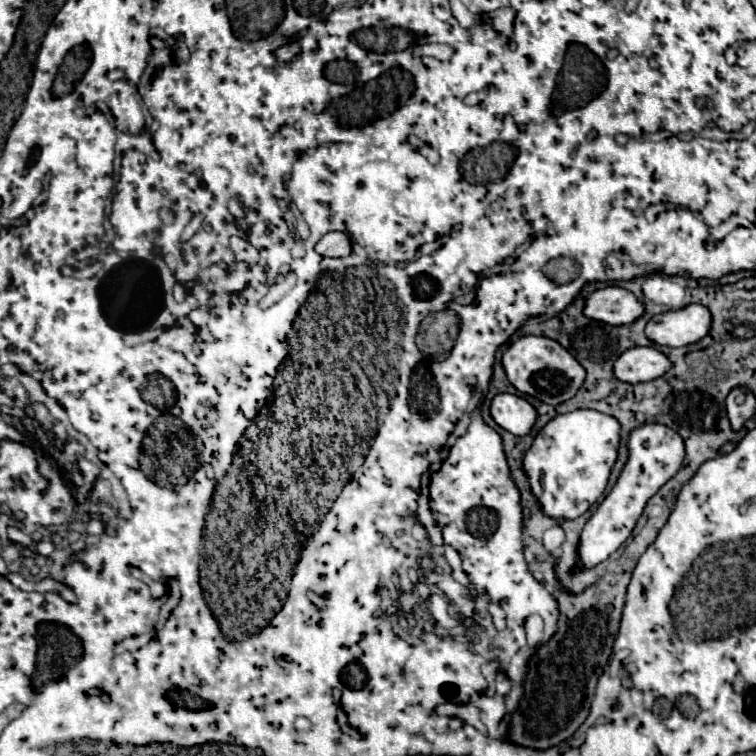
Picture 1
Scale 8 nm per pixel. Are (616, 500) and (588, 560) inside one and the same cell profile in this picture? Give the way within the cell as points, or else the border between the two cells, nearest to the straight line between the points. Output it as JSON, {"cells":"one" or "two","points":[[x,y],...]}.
{"cells":"one","points":[[595,529]]}

